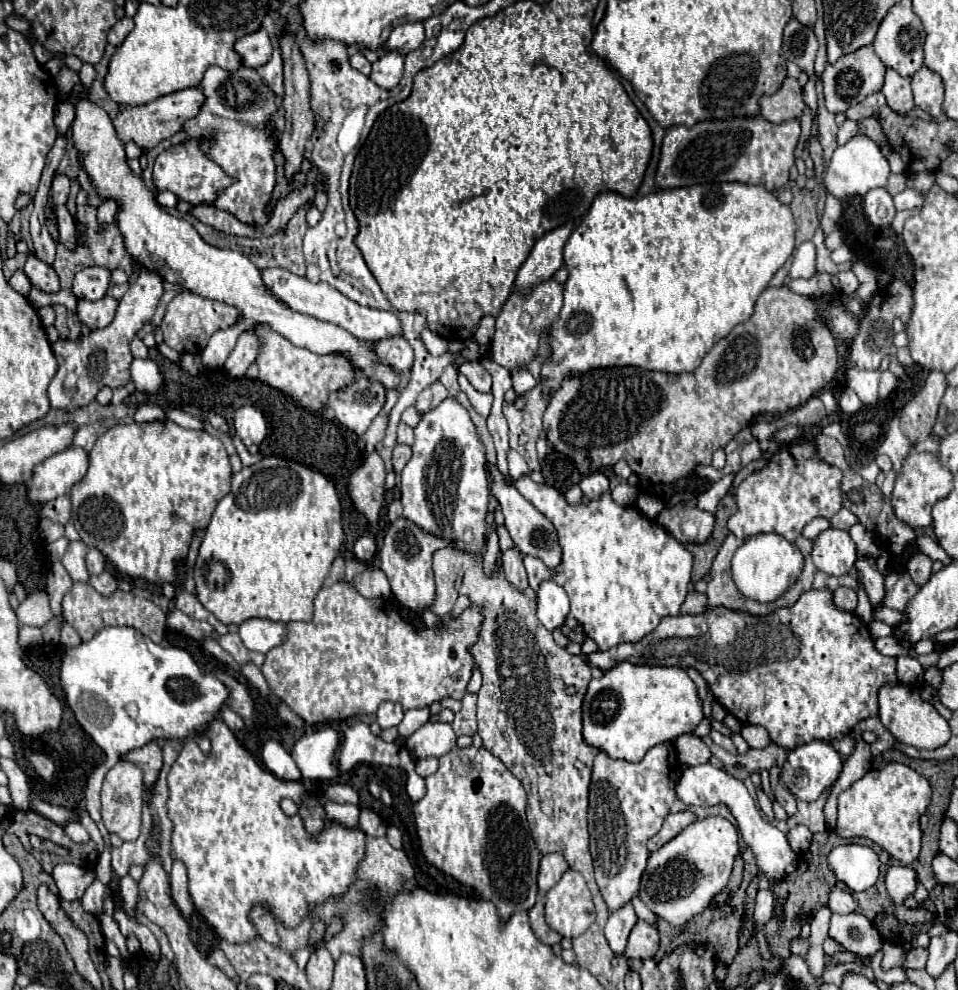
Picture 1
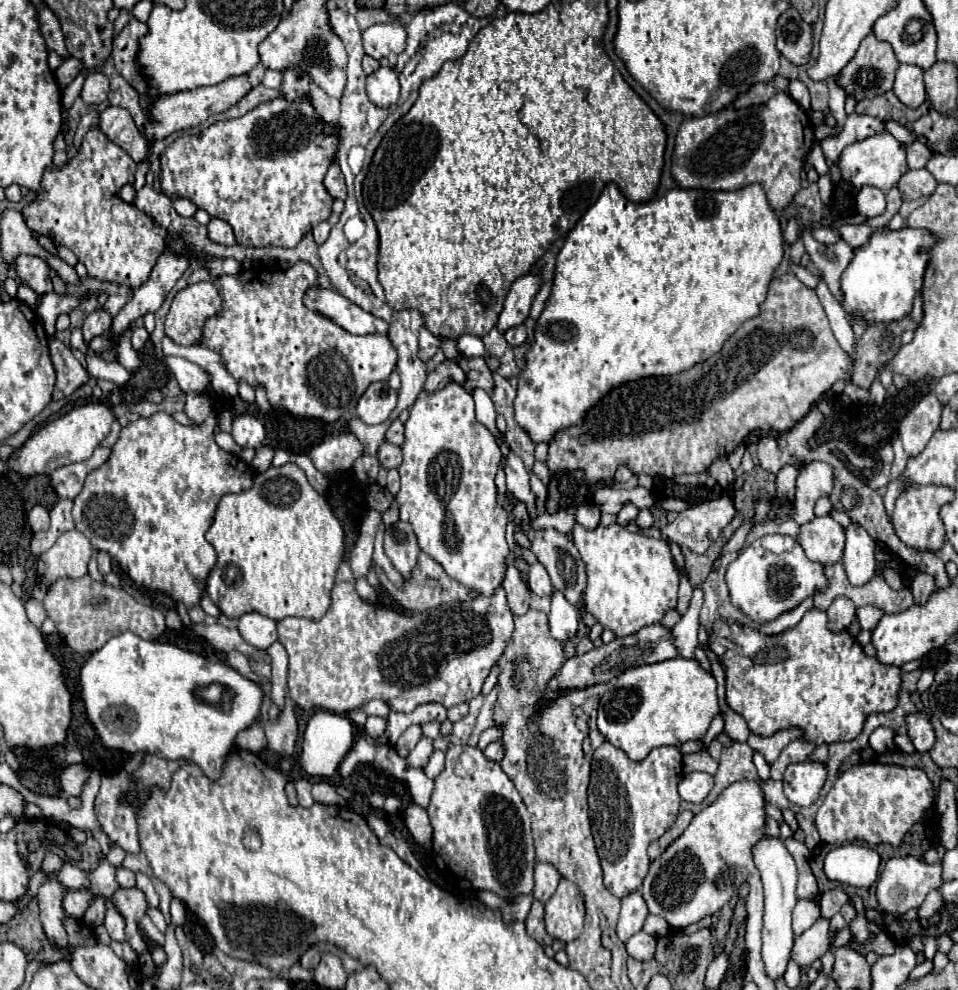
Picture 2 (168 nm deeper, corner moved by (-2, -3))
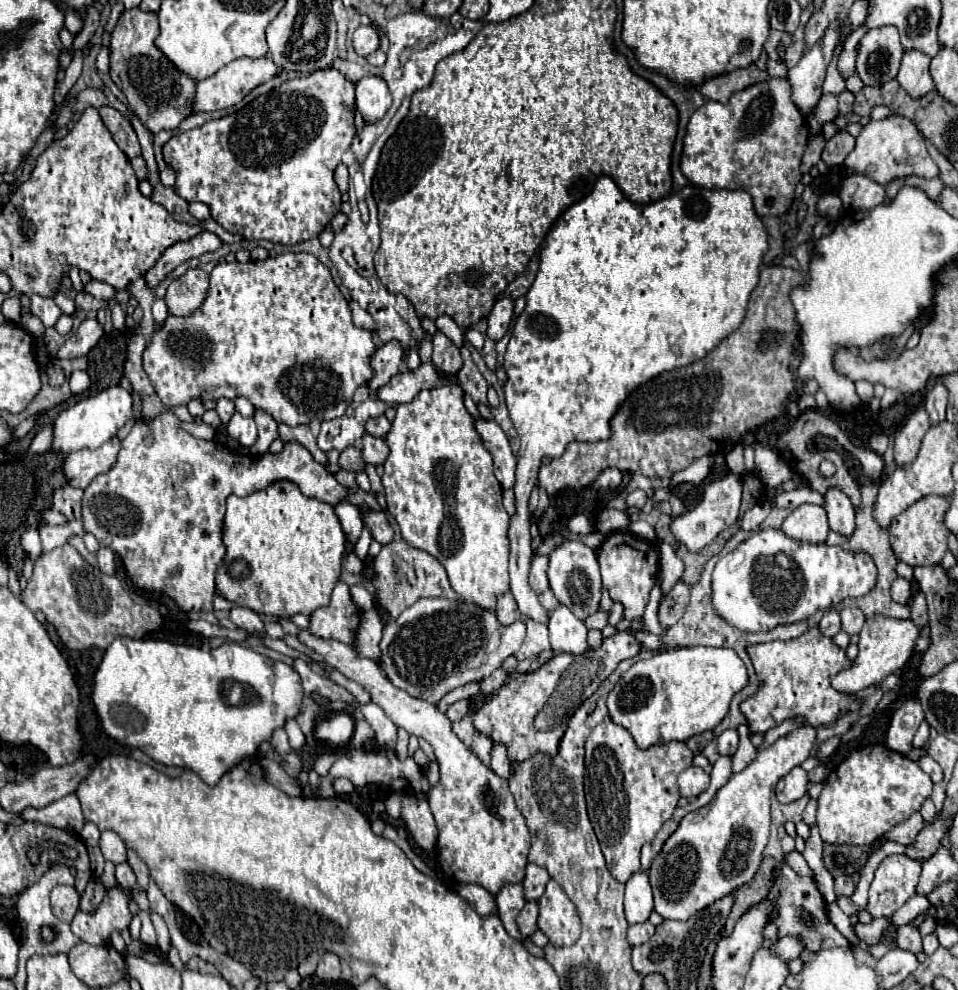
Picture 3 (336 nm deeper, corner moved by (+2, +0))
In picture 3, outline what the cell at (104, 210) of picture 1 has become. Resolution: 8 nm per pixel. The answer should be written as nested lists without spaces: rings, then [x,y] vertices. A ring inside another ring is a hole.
[[[139,7],[127,9],[111,35],[111,79],[125,93],[129,107],[141,119],[141,123],[151,131],[159,133],[163,129],[177,129],[183,119],[193,115],[193,99],[195,99],[195,79],[187,77],[187,73],[175,69],[163,53],[159,53],[155,45],[155,37],[159,35],[157,13],[141,11]]]

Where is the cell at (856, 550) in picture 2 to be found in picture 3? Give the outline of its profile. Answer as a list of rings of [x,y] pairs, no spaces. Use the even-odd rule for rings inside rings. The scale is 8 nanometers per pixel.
[[[827,489],[823,495],[823,509],[829,517],[829,527],[837,533],[851,535],[855,529],[855,509],[849,497],[841,489]]]

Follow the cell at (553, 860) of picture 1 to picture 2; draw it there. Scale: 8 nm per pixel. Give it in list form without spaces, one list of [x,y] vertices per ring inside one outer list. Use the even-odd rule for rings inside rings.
[[[539,862],[535,866],[535,888],[533,888],[533,898],[539,902],[547,902],[555,890],[557,884],[561,880],[561,874],[557,872],[557,868],[553,864],[547,862]]]

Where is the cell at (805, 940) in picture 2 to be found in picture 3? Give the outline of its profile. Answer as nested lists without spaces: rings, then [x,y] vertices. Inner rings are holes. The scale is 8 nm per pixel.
[[[783,937],[783,939],[775,941],[775,945],[771,945],[771,951],[777,957],[781,957],[783,961],[791,961],[791,959],[799,957],[799,953],[803,951],[803,945],[795,937]]]

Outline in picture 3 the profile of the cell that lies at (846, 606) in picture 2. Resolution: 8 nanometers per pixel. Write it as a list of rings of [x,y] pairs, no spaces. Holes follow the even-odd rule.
[[[835,609],[827,611],[823,615],[823,619],[819,621],[819,631],[825,635],[825,637],[833,637],[835,633],[841,631],[841,619],[839,619],[839,613]]]

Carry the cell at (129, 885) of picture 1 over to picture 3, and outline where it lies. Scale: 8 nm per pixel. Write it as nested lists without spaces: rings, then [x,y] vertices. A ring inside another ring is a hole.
[[[129,863],[117,865],[115,875],[117,875],[117,881],[119,881],[123,887],[129,887],[129,889],[135,889],[135,887],[137,887],[137,879],[135,879],[135,873],[133,873],[133,869],[131,869]]]

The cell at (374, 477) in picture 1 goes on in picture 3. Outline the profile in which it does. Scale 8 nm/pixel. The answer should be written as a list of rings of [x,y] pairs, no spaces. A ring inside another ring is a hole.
[[[347,447],[341,457],[339,457],[339,467],[341,469],[358,472],[365,469],[365,463],[363,463],[363,457],[361,457],[361,451],[357,447]]]

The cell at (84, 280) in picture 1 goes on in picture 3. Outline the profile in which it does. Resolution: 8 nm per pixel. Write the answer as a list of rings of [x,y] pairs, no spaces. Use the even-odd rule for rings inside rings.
[[[29,295],[31,301],[31,313],[43,321],[45,327],[53,327],[57,319],[61,317],[59,307],[55,305],[53,299],[49,297],[39,297],[39,295]]]

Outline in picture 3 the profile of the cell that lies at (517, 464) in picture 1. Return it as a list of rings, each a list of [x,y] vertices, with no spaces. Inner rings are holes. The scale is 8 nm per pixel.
[[[443,315],[443,317],[437,317],[435,319],[435,325],[437,325],[437,329],[439,331],[443,331],[457,347],[461,347],[463,345],[463,331],[459,329],[459,325],[451,319],[451,317],[447,317],[447,315]]]

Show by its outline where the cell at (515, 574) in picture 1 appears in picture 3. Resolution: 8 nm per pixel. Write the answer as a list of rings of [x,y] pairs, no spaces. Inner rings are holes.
[[[505,593],[505,595],[497,597],[497,609],[495,609],[495,613],[497,613],[497,619],[499,619],[501,625],[511,625],[511,623],[515,623],[515,621],[521,619],[521,613],[519,613],[519,609],[517,609],[515,599],[513,599],[511,593]]]

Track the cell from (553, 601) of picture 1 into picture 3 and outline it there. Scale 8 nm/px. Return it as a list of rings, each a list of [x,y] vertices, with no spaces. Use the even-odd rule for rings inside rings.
[[[559,605],[549,619],[549,639],[555,653],[573,653],[581,655],[589,649],[587,645],[589,629],[581,619],[577,619],[571,609]]]

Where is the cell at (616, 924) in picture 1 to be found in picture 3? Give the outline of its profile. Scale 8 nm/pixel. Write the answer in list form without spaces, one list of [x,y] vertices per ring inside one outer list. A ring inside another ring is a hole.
[[[639,871],[627,881],[625,887],[625,915],[629,925],[647,921],[651,911],[653,911],[653,891],[649,875]]]

